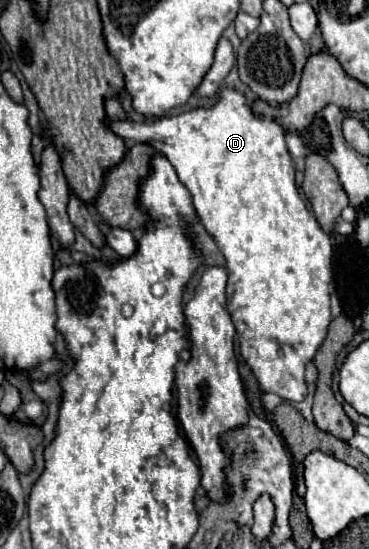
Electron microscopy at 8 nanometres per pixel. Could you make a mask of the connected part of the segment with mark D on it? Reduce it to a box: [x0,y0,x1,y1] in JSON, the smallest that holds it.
[105,87,333,401]

